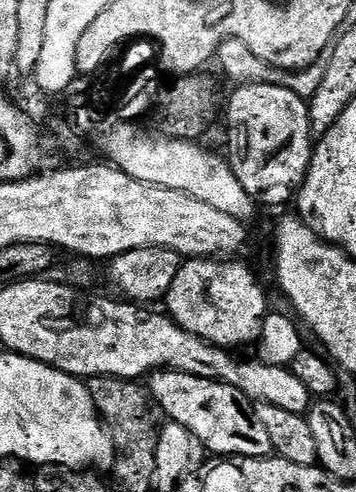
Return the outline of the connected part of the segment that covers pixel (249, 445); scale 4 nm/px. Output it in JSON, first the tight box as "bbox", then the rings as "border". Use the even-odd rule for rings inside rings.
{"bbox":[145,369,272,461],"border":[[[166,369],[161,371],[152,371],[149,378],[146,380],[145,387],[149,392],[150,398],[154,400],[154,402],[155,399],[157,402],[159,402],[160,408],[158,407],[158,410],[160,412],[163,410],[173,422],[180,423],[181,426],[179,427],[182,428],[184,432],[188,432],[196,444],[199,445],[200,443],[201,446],[208,447],[208,449],[215,454],[215,457],[227,457],[223,455],[236,455],[236,460],[242,461],[244,459],[265,459],[272,454],[269,433],[265,430],[265,425],[261,425],[261,417],[257,417],[257,413],[255,412],[255,404],[251,402],[249,396],[247,396],[245,393],[241,393],[241,389],[233,389],[233,385],[225,385],[224,383],[219,382],[217,379],[202,379],[201,377],[186,375],[180,371],[168,371]]]}

